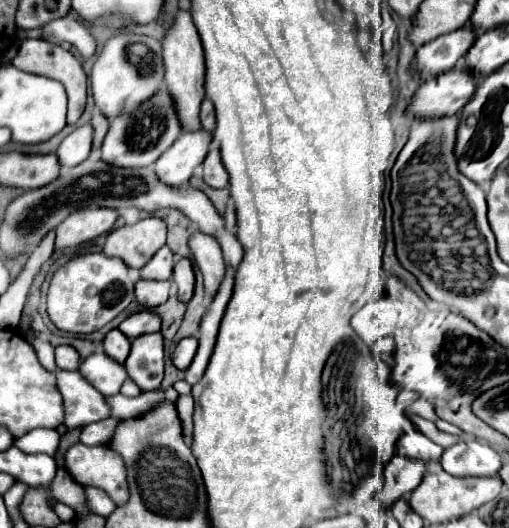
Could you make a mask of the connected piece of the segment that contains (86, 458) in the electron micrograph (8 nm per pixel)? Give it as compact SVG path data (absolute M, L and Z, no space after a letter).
M74 444L66 452L66 470L78 484L102 488L116 504L128 500L124 462L106 446Z

